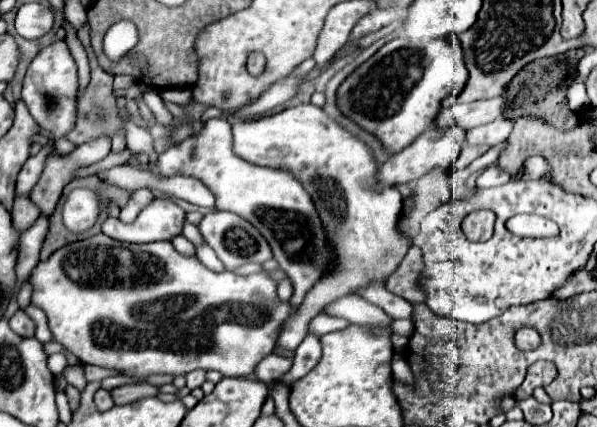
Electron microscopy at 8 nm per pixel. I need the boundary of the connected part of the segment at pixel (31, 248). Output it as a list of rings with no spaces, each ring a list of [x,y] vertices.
[[[43,215],[39,217],[25,233],[21,233],[21,243],[19,243],[19,261],[17,261],[17,287],[29,277],[33,267],[39,263],[39,251],[45,241],[45,235],[49,231],[49,217]]]

